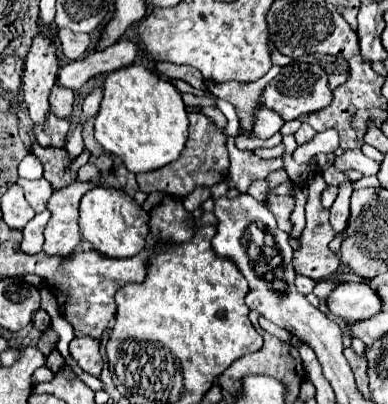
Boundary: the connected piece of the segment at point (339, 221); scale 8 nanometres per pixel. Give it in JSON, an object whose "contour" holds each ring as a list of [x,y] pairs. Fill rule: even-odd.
{"contour":[[[341,183],[339,185],[339,195],[331,207],[331,227],[335,233],[341,233],[347,227],[349,219],[349,197],[353,193],[351,183]]]}

